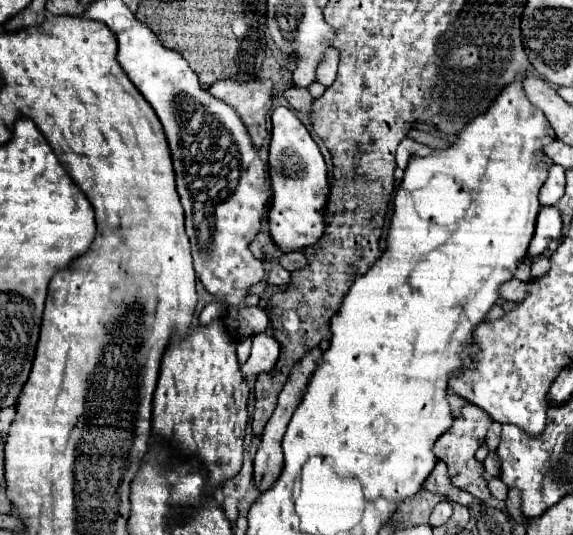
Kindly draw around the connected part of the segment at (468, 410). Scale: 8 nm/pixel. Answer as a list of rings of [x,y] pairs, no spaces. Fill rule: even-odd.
[[[448,393],[448,401],[452,405],[452,411],[456,413],[456,421],[454,421],[452,429],[448,429],[448,433],[444,433],[444,437],[440,437],[440,441],[436,441],[434,453],[436,453],[436,457],[440,461],[444,461],[448,465],[448,473],[450,473],[452,481],[460,489],[469,492],[480,501],[485,502],[491,497],[491,493],[488,489],[486,479],[482,477],[484,465],[474,459],[474,453],[476,453],[478,447],[482,447],[484,437],[486,437],[486,433],[488,433],[488,429],[490,429],[490,425],[494,421],[492,421],[492,417],[486,411],[478,409],[478,405],[468,403],[466,399],[462,399],[456,393]]]

